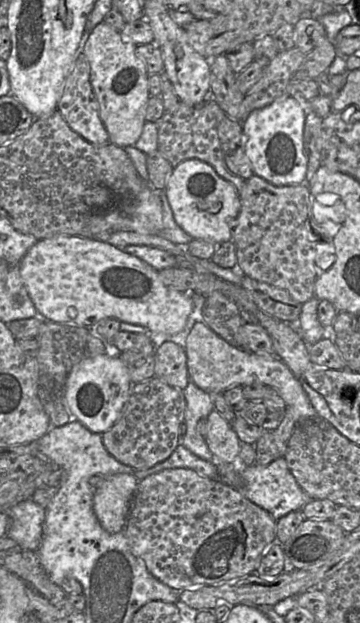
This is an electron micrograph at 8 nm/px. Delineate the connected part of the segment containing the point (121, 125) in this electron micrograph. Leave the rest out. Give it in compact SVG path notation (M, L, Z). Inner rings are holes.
M102 21L91 31L83 51L89 62L90 81L101 120L109 134L109 143L122 148L134 146L140 138L150 98L149 74L136 47L121 32Z

